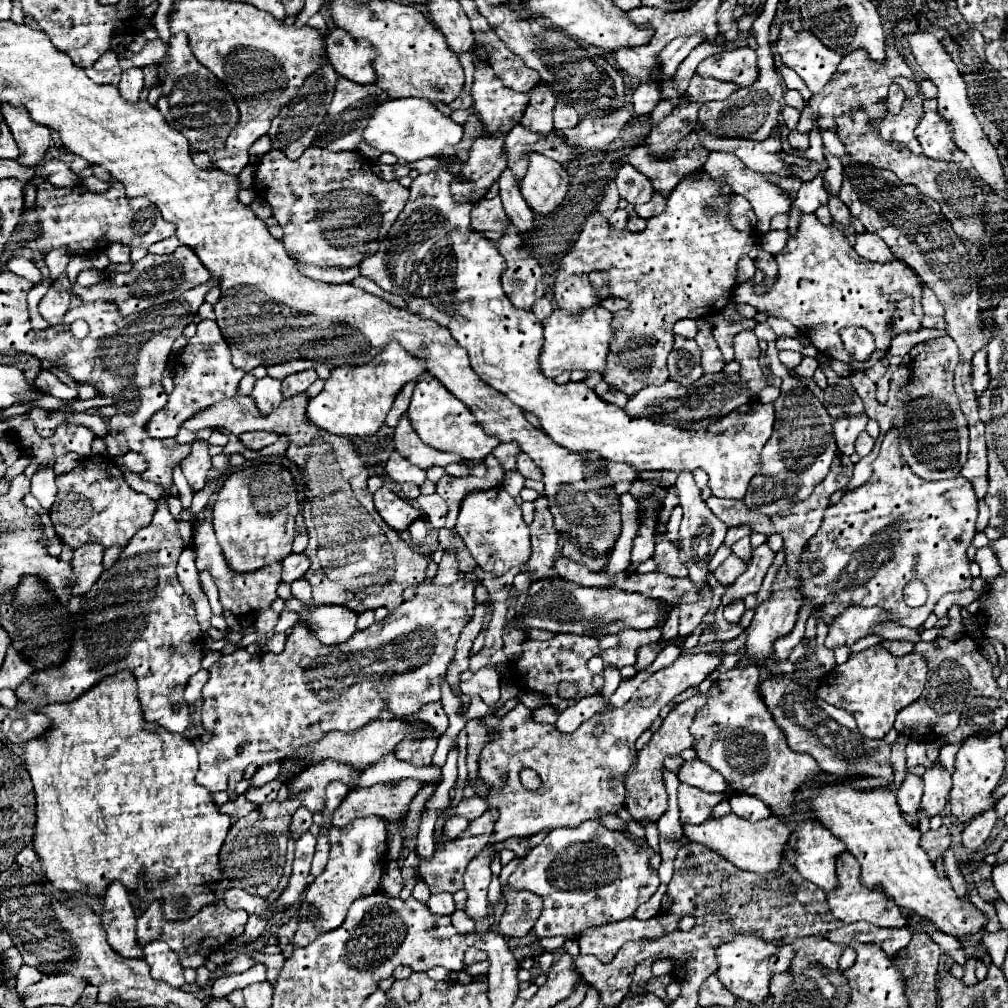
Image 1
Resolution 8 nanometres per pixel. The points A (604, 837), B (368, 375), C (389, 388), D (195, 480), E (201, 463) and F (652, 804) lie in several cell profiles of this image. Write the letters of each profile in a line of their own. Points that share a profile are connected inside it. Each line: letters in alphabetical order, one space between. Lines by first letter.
A
B C
D E
F

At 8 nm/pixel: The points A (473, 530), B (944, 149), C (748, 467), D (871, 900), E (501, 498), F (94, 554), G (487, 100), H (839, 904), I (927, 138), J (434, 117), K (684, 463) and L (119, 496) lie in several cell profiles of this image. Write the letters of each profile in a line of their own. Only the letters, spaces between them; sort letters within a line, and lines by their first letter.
A E
B I
C K
D H
F
G
J
L

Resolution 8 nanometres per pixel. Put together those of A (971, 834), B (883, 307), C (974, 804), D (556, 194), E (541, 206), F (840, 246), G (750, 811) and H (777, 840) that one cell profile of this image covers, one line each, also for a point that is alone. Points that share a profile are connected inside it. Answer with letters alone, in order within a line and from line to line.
A
B F
C
D E
G
H

